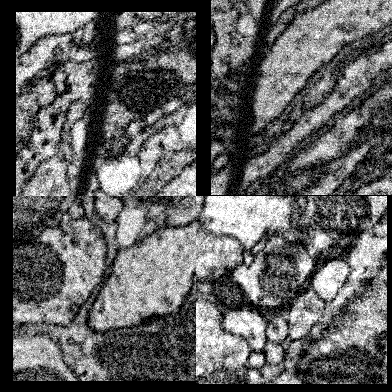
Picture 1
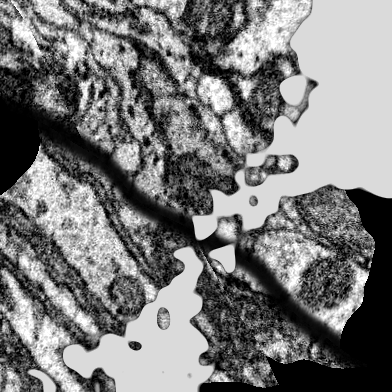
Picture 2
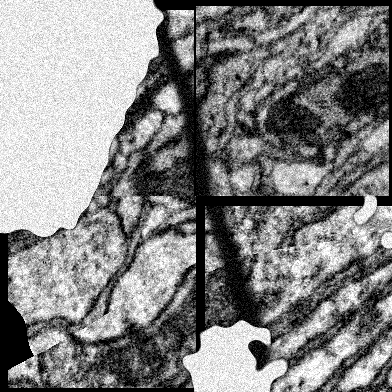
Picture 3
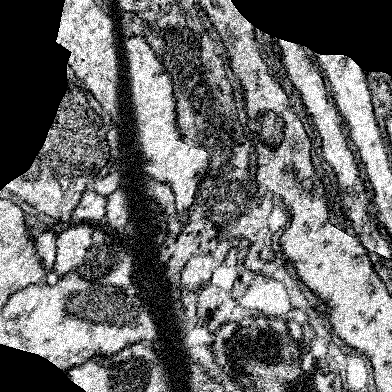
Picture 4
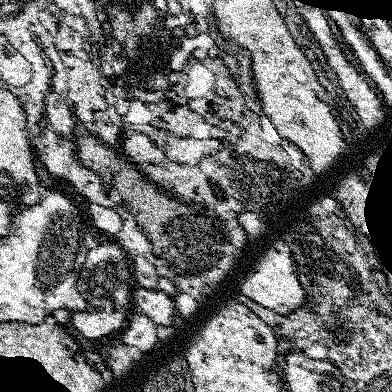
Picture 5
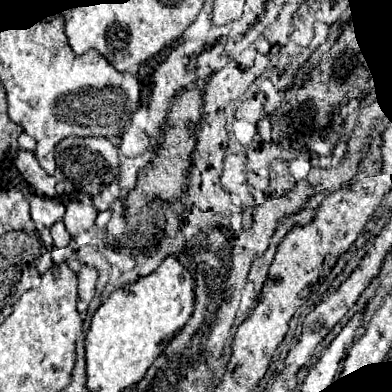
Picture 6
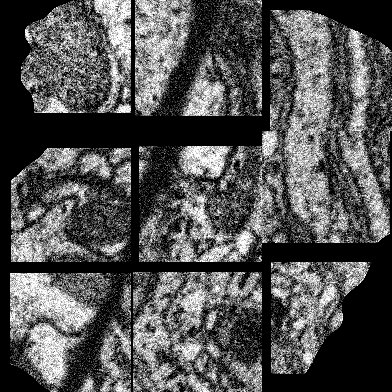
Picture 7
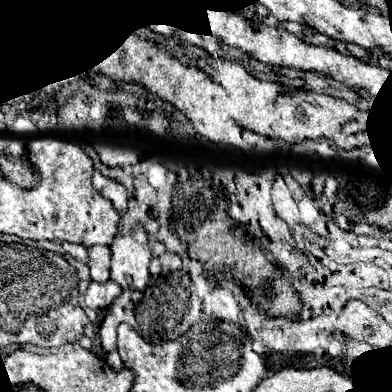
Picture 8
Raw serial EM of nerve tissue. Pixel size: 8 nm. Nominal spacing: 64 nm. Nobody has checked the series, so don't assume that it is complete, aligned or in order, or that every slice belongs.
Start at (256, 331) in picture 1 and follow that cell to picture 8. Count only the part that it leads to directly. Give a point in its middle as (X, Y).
(98, 297)

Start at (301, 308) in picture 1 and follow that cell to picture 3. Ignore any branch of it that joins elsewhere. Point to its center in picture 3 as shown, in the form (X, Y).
(134, 139)

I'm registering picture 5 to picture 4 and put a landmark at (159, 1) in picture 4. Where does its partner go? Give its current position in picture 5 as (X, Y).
(345, 309)

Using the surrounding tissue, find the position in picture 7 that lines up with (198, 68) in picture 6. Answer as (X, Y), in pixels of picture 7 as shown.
(116, 339)

